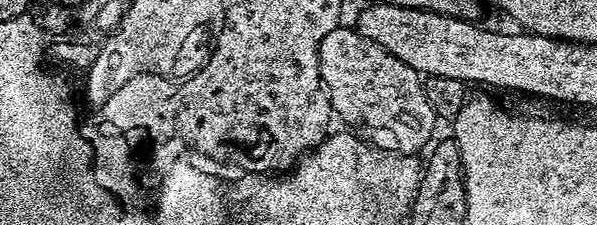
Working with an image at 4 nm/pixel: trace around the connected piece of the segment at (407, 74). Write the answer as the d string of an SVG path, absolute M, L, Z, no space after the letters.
M338 26L331 30L331 34L323 38L319 50L321 80L334 113L353 124L365 123L373 128L382 128L393 135L398 149L406 153L420 153L420 148L434 139L433 131L437 128L439 117L429 99L419 91L418 85L417 88L413 85L419 79L419 73L407 62L364 36L356 27L345 27Z

